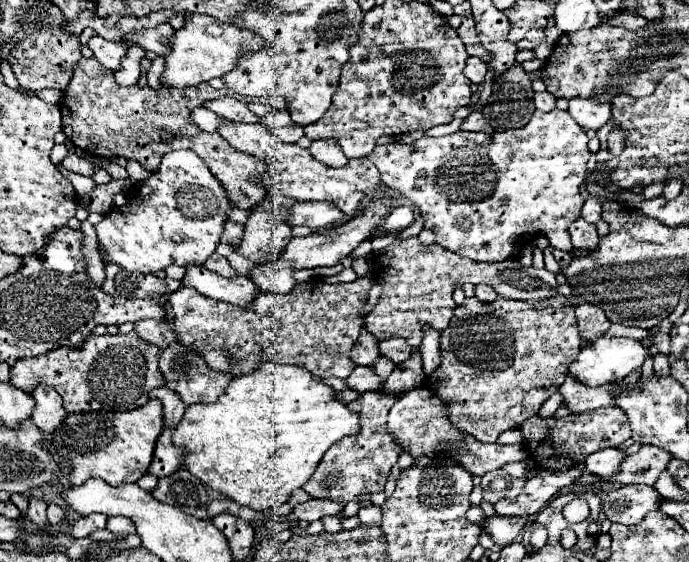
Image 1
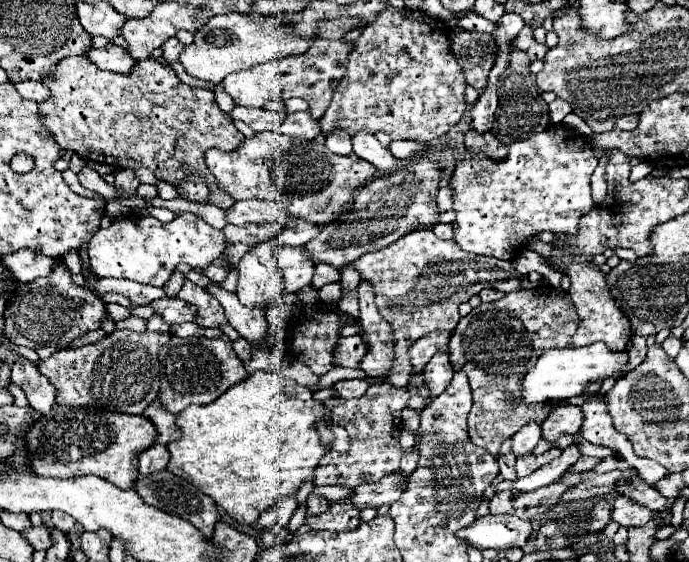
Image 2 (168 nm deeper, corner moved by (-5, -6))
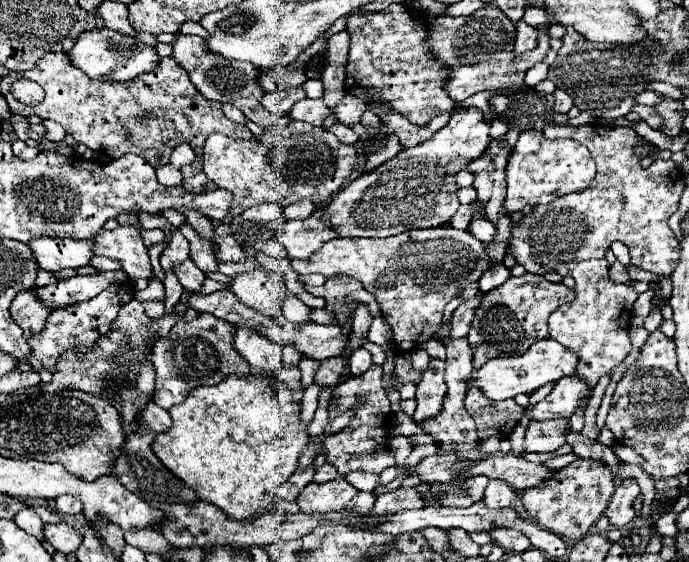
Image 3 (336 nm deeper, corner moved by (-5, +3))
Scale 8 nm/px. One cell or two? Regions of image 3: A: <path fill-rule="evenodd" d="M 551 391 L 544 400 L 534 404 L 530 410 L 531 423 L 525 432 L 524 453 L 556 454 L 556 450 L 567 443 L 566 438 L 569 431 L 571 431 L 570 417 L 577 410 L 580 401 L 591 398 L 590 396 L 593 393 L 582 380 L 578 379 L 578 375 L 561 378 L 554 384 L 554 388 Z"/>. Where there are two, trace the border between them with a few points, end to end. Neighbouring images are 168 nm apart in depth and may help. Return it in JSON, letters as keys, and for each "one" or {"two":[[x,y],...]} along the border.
{"A":{"two":[[569,417],[562,416],[531,422]]}}

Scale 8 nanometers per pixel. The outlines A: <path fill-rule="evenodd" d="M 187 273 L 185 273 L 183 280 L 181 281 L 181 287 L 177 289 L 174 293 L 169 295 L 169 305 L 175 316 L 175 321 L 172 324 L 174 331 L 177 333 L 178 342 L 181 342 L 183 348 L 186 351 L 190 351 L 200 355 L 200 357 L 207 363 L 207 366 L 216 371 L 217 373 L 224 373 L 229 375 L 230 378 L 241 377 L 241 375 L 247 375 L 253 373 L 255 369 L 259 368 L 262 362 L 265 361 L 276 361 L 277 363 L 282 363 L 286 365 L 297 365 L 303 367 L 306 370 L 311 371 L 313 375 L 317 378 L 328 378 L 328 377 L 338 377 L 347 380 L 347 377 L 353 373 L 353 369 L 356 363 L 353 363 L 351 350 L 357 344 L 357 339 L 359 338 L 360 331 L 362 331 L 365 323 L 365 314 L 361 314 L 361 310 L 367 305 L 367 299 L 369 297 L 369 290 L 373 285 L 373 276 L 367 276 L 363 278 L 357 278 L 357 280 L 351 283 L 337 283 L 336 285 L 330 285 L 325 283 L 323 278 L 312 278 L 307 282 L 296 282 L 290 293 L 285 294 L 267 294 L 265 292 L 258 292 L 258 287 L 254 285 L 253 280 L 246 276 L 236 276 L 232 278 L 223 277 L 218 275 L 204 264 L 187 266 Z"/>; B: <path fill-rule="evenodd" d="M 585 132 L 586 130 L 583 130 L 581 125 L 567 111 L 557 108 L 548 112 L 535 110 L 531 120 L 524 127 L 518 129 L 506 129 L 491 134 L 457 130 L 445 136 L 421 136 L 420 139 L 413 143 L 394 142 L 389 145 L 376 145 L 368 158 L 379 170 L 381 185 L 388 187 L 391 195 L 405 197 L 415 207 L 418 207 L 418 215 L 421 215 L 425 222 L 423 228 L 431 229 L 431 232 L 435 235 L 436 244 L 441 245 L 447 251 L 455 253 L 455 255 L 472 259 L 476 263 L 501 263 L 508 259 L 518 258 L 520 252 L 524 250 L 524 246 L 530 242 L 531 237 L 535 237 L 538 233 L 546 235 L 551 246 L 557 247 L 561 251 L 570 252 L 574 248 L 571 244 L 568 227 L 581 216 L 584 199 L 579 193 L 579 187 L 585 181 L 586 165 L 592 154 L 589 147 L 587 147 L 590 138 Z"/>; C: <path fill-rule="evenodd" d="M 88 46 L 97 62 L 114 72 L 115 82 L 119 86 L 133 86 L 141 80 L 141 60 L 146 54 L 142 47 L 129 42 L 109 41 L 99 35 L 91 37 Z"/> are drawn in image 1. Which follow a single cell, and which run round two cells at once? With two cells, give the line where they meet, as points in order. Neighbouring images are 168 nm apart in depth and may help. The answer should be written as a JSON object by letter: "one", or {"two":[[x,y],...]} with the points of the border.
{"A":{"two":[[182,286],[192,286],[206,296],[239,306],[246,306],[258,292]]},"B":"one","C":{"two":[[125,43],[126,53],[122,59],[121,67],[114,72]]}}

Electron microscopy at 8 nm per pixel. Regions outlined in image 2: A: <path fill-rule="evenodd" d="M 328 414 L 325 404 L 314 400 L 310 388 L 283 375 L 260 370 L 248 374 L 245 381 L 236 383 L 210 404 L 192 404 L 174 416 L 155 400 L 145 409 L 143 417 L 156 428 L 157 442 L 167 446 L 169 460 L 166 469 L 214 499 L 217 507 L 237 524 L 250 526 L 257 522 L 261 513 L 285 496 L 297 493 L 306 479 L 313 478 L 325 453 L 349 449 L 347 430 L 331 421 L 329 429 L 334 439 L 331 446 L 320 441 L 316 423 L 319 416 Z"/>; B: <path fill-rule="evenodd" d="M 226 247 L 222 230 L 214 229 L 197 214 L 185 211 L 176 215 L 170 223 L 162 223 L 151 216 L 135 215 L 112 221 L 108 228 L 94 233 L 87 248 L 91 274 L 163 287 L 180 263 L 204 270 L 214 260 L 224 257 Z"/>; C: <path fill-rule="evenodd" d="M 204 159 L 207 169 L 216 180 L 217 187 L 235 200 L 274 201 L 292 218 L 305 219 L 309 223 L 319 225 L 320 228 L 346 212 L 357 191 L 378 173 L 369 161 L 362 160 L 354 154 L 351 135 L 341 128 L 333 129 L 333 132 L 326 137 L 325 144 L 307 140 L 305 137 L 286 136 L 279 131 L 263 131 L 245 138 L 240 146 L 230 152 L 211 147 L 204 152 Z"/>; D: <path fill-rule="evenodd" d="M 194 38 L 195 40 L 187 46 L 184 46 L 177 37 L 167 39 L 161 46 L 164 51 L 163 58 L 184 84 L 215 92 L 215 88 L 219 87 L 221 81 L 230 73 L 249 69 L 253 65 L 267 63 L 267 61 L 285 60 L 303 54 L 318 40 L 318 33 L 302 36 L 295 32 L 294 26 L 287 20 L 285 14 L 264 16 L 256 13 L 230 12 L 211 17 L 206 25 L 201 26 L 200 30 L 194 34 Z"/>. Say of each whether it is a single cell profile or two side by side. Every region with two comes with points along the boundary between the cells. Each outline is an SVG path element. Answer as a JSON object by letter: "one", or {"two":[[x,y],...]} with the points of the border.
{"A":{"two":[[176,416],[174,420],[179,429],[180,436],[167,446]]},"B":"one","C":{"two":[[325,144],[336,154],[344,155],[353,152]]},"D":{"two":[[185,46],[179,57],[181,65],[192,76],[210,80],[218,86]]}}

